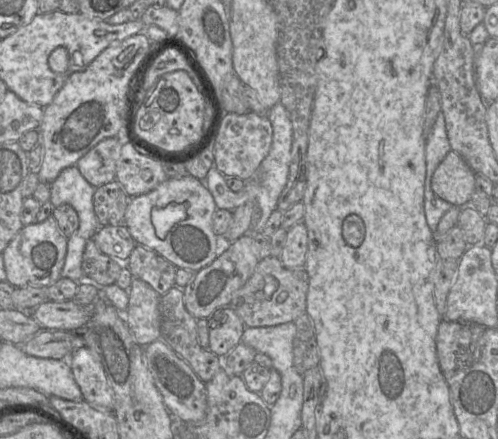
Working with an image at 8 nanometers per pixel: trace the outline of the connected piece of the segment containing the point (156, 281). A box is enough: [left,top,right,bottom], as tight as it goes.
[127,245,177,296]

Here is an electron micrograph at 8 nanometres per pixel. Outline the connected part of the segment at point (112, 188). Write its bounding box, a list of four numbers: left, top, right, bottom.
[93,180,130,225]

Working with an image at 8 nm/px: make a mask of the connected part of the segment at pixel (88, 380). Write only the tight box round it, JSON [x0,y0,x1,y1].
[68,346,114,411]

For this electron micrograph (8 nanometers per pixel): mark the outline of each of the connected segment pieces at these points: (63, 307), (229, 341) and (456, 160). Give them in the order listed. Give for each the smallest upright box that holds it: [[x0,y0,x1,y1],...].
[[31,300,92,330],[207,306,246,356],[432,151,476,206]]

